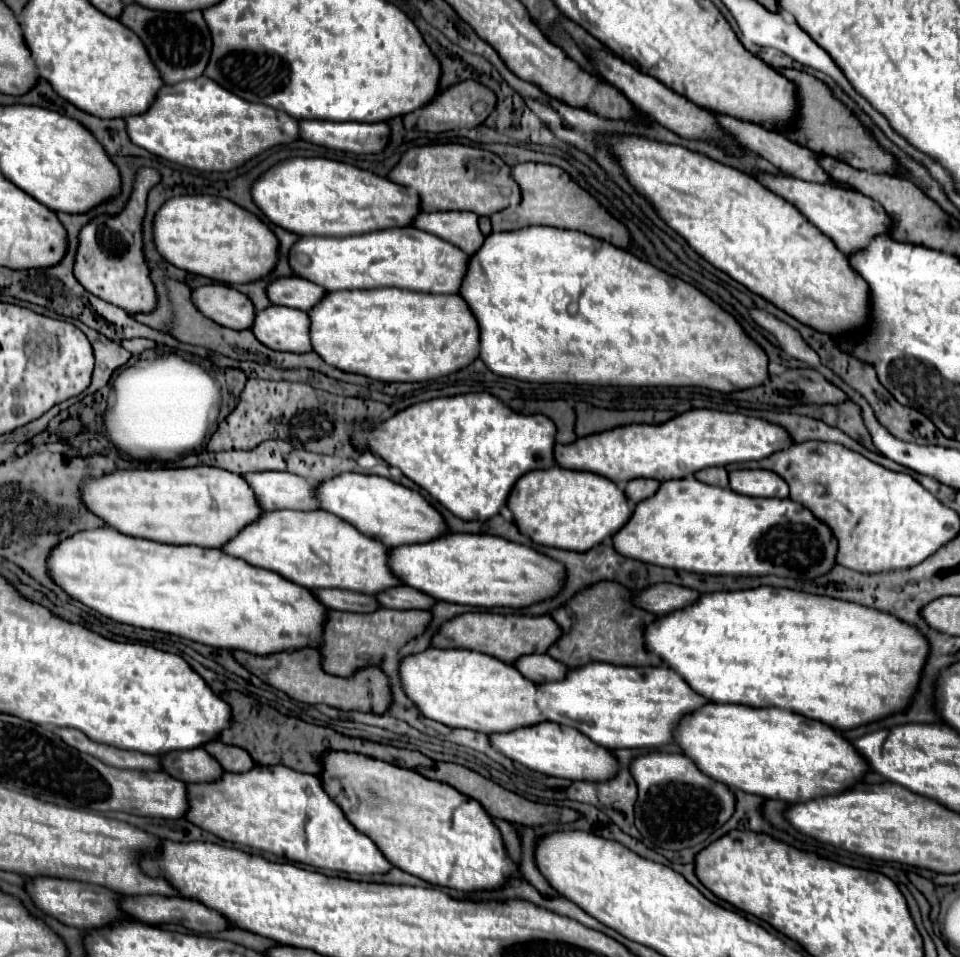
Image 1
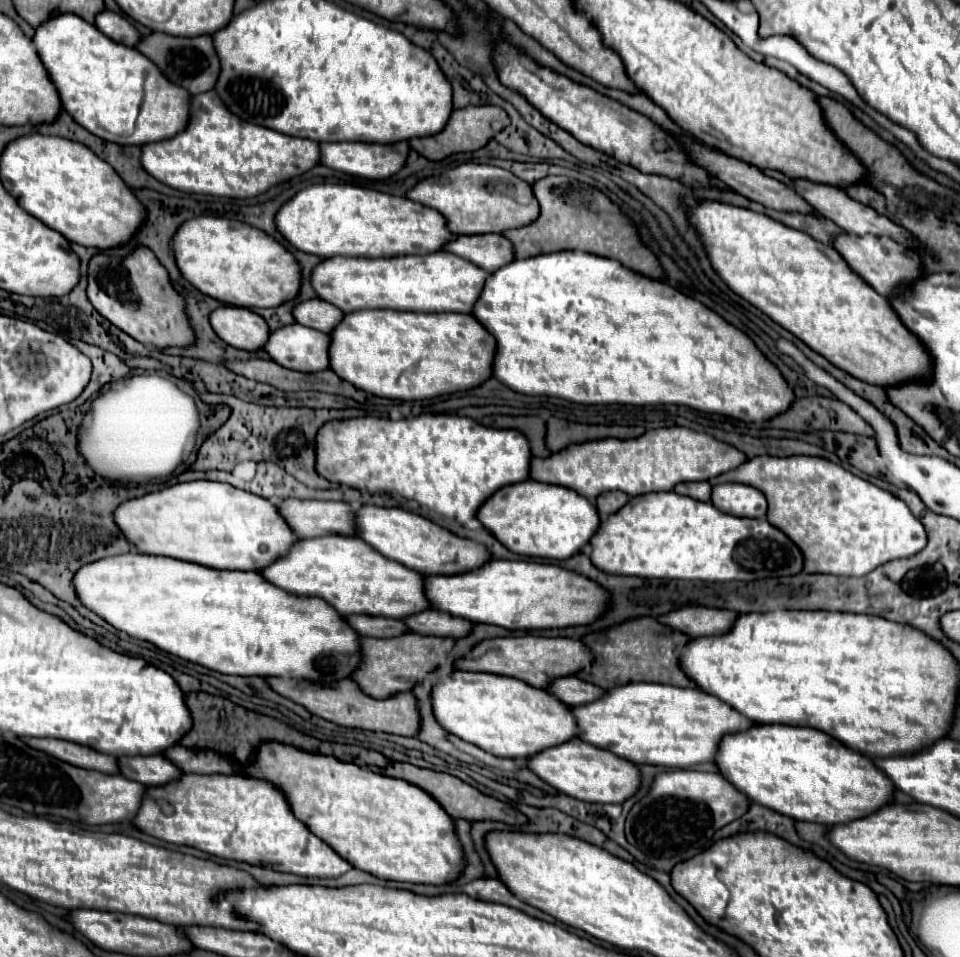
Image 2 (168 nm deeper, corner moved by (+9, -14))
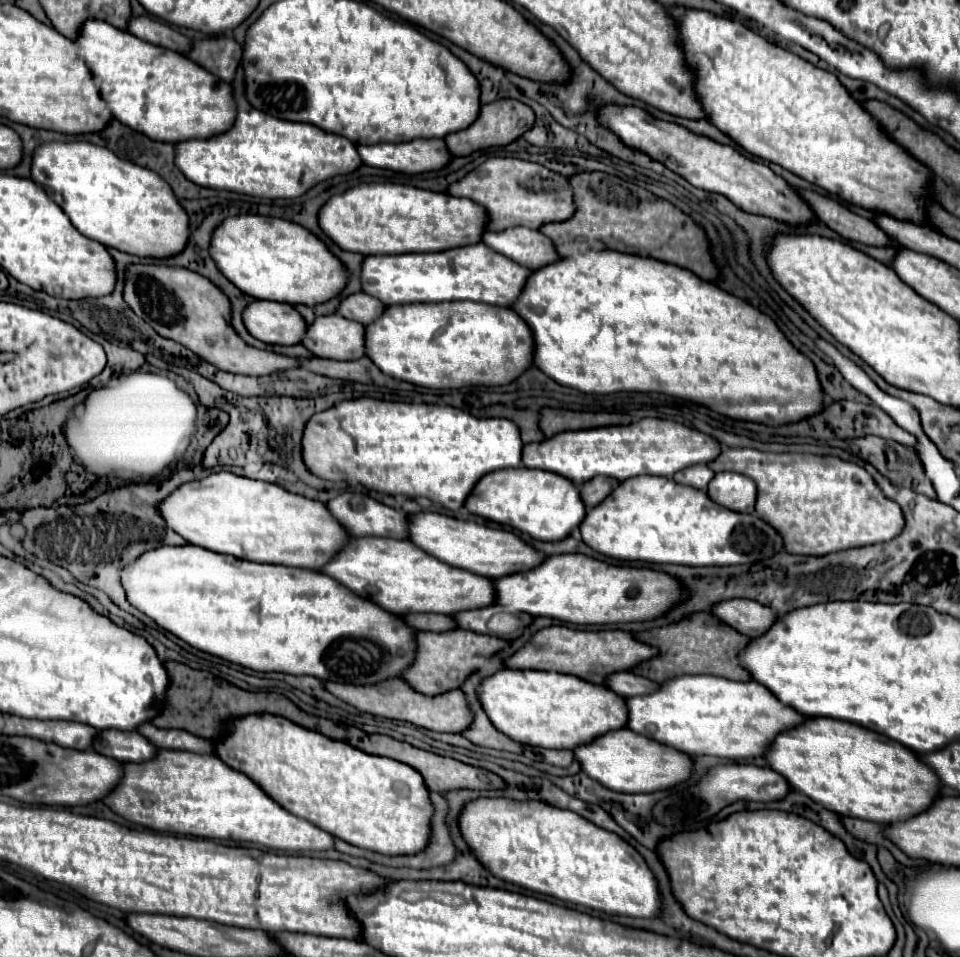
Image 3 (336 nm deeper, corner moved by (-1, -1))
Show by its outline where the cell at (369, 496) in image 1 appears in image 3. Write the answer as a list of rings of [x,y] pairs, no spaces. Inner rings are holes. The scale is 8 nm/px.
[[[418,513],[416,517],[410,517],[408,529],[410,541],[426,553],[452,567],[474,571],[476,575],[484,575],[490,579],[506,577],[510,573],[522,573],[526,569],[536,569],[544,561],[544,555],[540,555],[534,547],[524,543],[512,531],[492,529],[474,521],[460,521],[438,513]]]

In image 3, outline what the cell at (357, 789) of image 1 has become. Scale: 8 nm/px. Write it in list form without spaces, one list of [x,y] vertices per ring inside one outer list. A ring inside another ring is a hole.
[[[266,713],[232,717],[228,735],[216,745],[216,755],[226,765],[232,765],[236,771],[254,779],[256,785],[262,787],[262,791],[266,791],[266,795],[280,807],[350,845],[390,855],[416,853],[426,847],[430,837],[428,825],[432,803],[426,785],[422,785],[422,777],[418,777],[418,771],[410,769],[410,765],[402,765],[388,757],[368,755],[344,741],[334,741],[318,731],[304,729],[286,717]]]

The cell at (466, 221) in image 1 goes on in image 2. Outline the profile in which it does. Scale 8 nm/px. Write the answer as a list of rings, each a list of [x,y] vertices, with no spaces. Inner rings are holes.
[[[480,234],[480,236],[458,236],[446,242],[442,250],[452,252],[486,272],[494,272],[500,266],[512,262],[512,244],[502,234]]]

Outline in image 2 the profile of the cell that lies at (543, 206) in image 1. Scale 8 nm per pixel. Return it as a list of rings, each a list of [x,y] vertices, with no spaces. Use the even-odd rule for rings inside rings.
[[[566,176],[542,178],[532,184],[532,192],[540,204],[540,216],[522,228],[504,232],[504,236],[514,246],[514,258],[530,258],[558,250],[582,250],[618,260],[622,266],[638,274],[662,278],[662,268],[658,266],[654,254],[640,244],[636,230],[628,224],[628,218],[624,218],[622,212],[602,192]]]

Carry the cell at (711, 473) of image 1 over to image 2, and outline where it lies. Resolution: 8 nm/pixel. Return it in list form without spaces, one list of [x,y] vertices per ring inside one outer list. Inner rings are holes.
[[[684,482],[684,484],[678,484],[674,488],[674,492],[696,498],[696,500],[702,500],[702,502],[710,502],[712,486],[708,482]]]

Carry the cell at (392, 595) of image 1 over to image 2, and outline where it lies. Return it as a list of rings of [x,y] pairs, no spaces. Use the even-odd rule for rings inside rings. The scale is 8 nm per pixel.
[[[422,610],[418,614],[410,614],[402,618],[408,630],[416,630],[418,634],[440,634],[450,638],[466,636],[472,628],[472,622],[464,622],[464,618],[452,618],[450,614],[436,614],[436,610]]]

